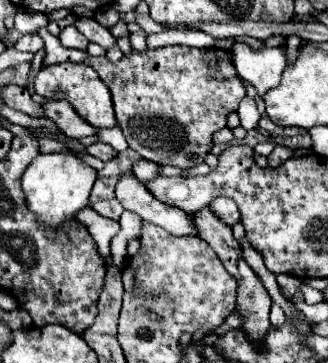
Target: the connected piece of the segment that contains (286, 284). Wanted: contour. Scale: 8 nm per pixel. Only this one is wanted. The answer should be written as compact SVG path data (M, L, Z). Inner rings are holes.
M288 274L277 275L276 280L282 294L286 298L292 298L300 290L300 286L302 286L302 280L298 280L298 278L294 278L294 276Z

